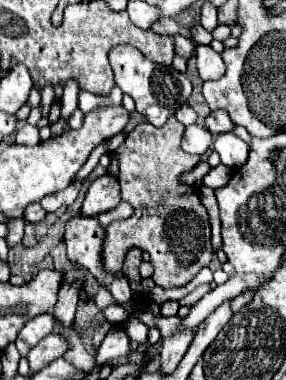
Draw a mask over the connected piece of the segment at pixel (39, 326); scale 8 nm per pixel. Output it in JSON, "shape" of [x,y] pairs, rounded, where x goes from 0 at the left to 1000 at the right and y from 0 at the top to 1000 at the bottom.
{"shape":[[[140,826],[126,837],[112,837],[105,847],[91,847],[91,858],[70,868],[63,889],[56,889],[56,916],[70,926],[70,937],[98,937],[98,926],[154,889],[168,884],[196,858],[189,832],[175,826]]]}

